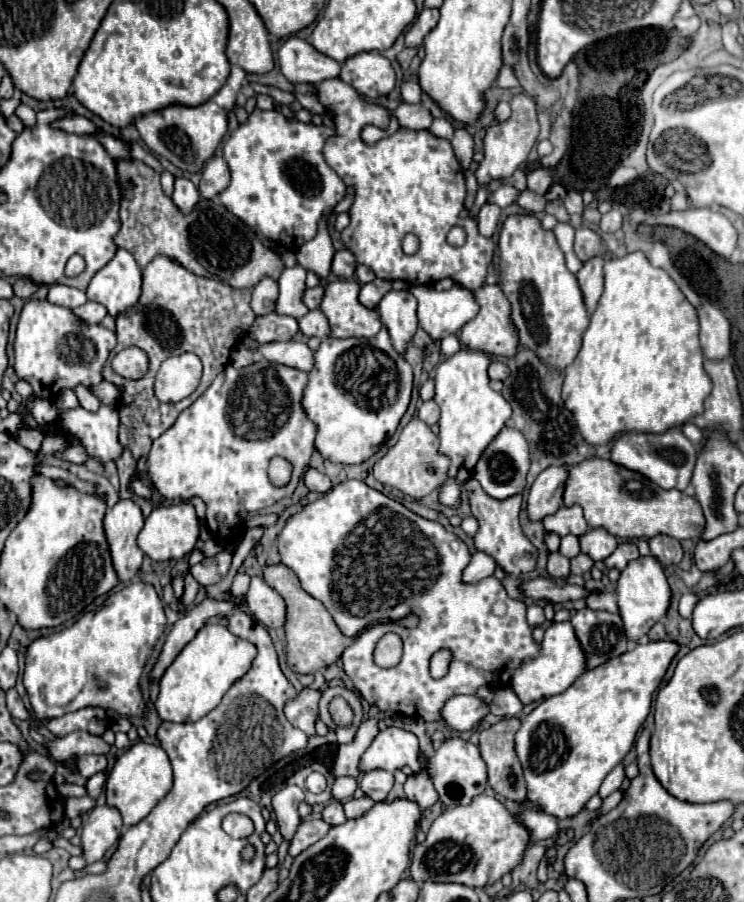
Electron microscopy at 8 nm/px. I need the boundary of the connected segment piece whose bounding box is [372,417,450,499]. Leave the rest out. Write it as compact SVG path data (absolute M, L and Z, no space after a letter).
M414 417L402 429L396 445L392 445L386 451L386 455L382 455L376 461L376 465L372 469L372 475L382 485L394 487L394 489L402 491L404 495L420 499L420 497L432 493L434 489L438 489L442 479L446 479L448 465L450 465L450 461L444 455L438 455L438 437L430 431L430 427L426 423L422 423L418 417Z

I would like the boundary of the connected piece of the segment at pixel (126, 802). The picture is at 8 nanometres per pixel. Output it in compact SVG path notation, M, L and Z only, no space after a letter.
M136 741L132 747L124 751L124 755L118 757L114 769L108 775L106 803L122 813L124 825L134 825L152 811L154 803L164 799L170 787L172 787L172 767L166 751L160 745Z

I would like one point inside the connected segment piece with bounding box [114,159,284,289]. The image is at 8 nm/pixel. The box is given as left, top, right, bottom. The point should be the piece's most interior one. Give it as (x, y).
(209, 240)

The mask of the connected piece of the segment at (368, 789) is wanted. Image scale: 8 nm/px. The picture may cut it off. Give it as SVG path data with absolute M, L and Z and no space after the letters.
M368 771L360 779L360 789L374 801L386 799L392 785L394 785L394 775L390 771Z

